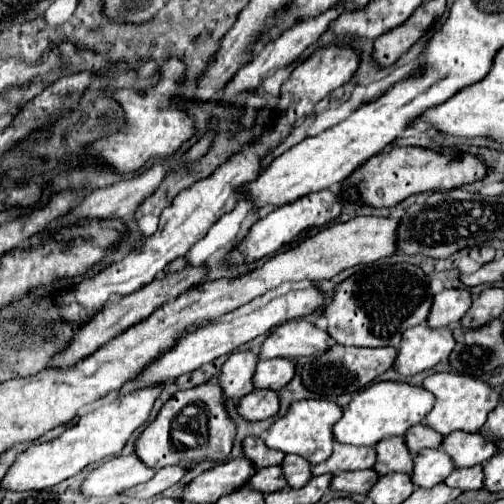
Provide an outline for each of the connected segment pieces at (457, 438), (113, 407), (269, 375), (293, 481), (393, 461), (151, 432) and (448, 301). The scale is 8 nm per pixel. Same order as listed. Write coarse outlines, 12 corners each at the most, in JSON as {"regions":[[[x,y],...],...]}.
{"regions":[[[455,431],[441,449],[455,467],[489,461],[499,449],[481,433]],[[163,385],[105,397],[17,455],[1,485],[47,489],[121,453]],[[295,359],[259,361],[255,387],[279,391],[295,377]],[[285,455],[283,475],[289,487],[305,487],[313,479],[303,457]],[[403,437],[379,441],[375,471],[411,473]],[[223,389],[177,391],[135,441],[153,469],[225,461]],[[467,289],[433,297],[429,327],[455,327],[471,307]]]}

